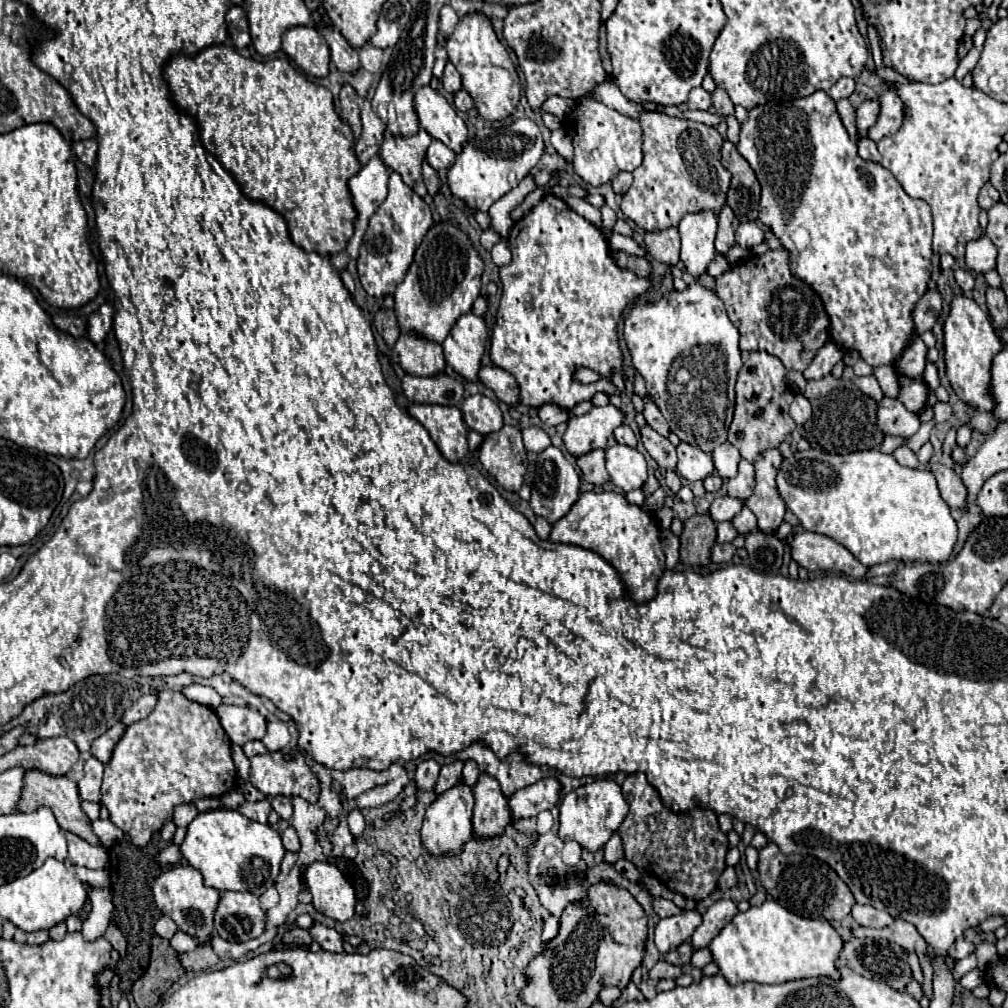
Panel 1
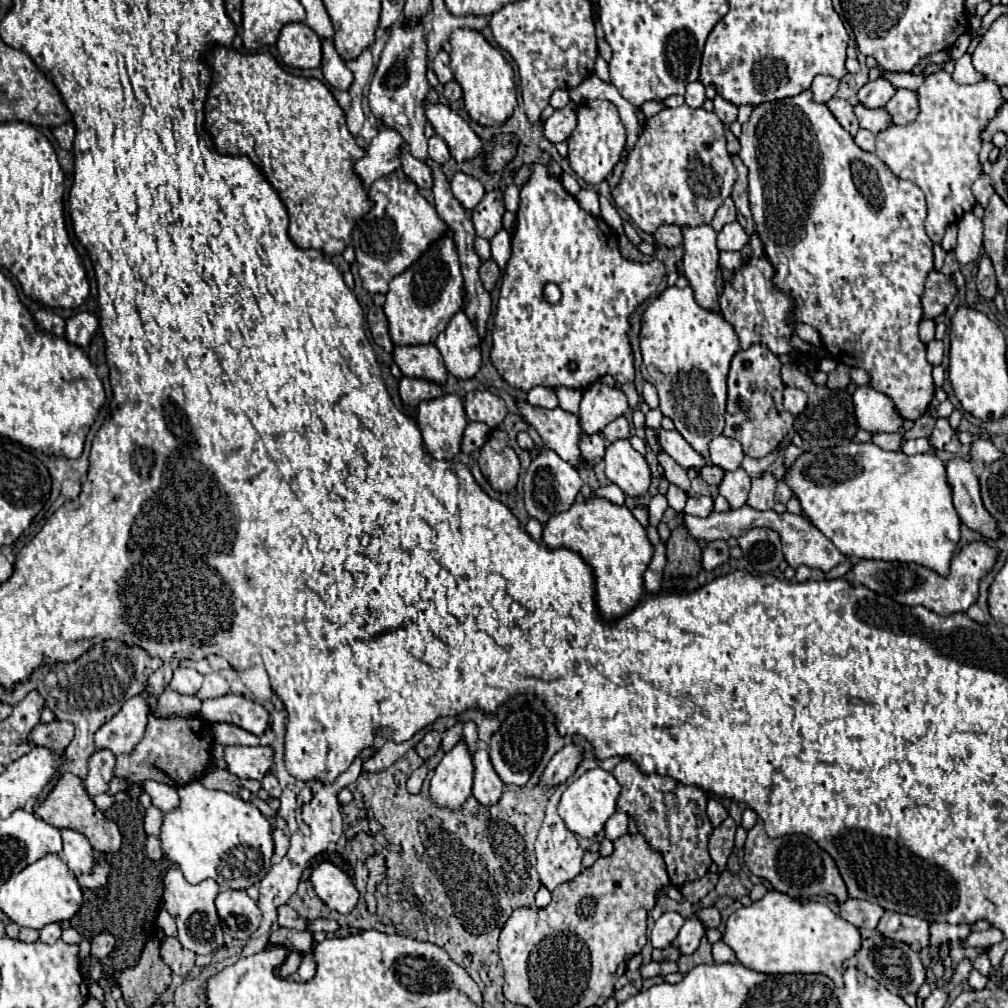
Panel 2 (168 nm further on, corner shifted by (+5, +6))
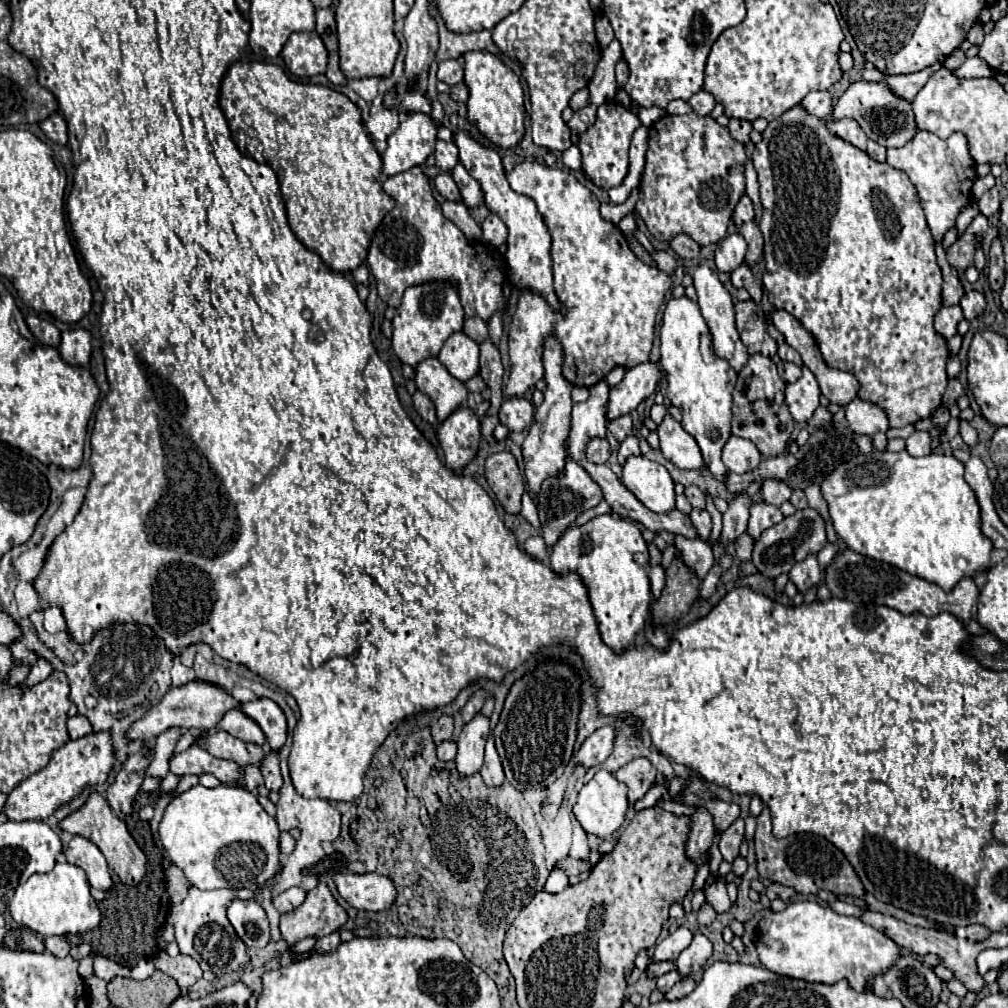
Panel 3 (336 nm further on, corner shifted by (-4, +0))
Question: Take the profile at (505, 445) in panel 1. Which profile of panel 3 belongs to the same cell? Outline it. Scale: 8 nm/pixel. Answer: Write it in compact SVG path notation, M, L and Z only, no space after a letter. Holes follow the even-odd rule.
M509 451L495 453L487 459L485 479L507 513L521 511L521 495L525 491L525 479L517 465L517 459Z

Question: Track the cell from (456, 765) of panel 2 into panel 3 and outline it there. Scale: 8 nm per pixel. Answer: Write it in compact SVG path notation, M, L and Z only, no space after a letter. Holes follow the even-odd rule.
M475 715L471 723L467 723L461 731L461 737L457 741L457 755L455 765L461 779L475 775L483 767L483 747L489 737L489 719L483 715Z

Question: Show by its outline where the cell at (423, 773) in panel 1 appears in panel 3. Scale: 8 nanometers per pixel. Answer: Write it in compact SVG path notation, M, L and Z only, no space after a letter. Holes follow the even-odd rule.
M439 717L433 725L431 725L431 735L433 735L433 743L439 745L443 741L449 741L453 733L453 717Z

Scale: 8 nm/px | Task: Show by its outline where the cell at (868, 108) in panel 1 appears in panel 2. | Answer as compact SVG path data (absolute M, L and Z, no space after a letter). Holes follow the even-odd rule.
M874 79L874 81L868 81L860 91L858 91L858 101L870 109L876 109L876 107L884 107L892 95L894 95L896 87L888 81L888 79Z

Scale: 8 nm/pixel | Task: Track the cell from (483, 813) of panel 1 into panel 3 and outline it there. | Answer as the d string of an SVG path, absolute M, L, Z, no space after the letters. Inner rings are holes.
M489 737L487 745L485 745L485 765L481 769L481 777L483 777L483 781L485 781L487 787L501 787L503 781L505 781L501 759L497 755L493 737Z

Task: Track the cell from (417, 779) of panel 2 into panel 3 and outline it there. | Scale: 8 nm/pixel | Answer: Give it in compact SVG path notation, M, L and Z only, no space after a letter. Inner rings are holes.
M445 741L443 745L437 747L437 757L439 757L439 761L451 761L451 759L455 757L455 753L457 753L457 747L455 747L455 743L451 743L451 741Z

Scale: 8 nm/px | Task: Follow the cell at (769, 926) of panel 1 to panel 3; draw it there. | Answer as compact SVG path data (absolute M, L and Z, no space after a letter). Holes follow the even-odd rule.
M789 901L783 911L767 915L767 929L761 931L759 941L757 955L765 969L811 983L833 985L847 979L855 991L865 989L871 977L889 969L899 957L899 947L887 935L815 901Z

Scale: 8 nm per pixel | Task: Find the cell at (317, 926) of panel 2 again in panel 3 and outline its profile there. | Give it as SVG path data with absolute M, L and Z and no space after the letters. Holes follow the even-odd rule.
M305 937L303 941L295 943L295 947L291 947L291 949L295 955L307 955L315 947L315 943L317 943L317 937Z

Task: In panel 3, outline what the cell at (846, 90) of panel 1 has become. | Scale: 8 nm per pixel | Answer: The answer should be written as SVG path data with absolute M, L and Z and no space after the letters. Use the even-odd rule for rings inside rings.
M811 91L803 101L801 105L815 117L819 119L827 119L833 111L833 101L831 101L831 93L829 91Z

